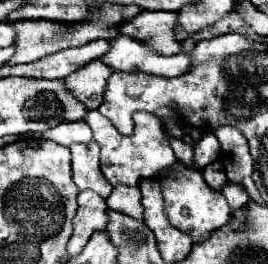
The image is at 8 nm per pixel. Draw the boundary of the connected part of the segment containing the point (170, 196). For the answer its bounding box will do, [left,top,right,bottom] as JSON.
[157,133,231,243]

